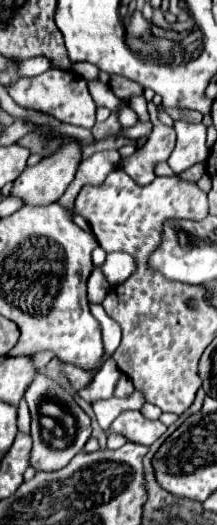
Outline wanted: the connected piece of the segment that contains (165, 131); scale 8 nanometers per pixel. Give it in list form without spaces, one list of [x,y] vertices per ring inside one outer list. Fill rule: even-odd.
[[[153,101],[147,102],[150,121],[153,122],[153,131],[147,144],[137,150],[133,156],[121,160],[121,168],[139,184],[147,186],[155,180],[155,164],[165,162],[175,148],[175,130],[171,126],[161,124],[158,118],[157,106]]]

